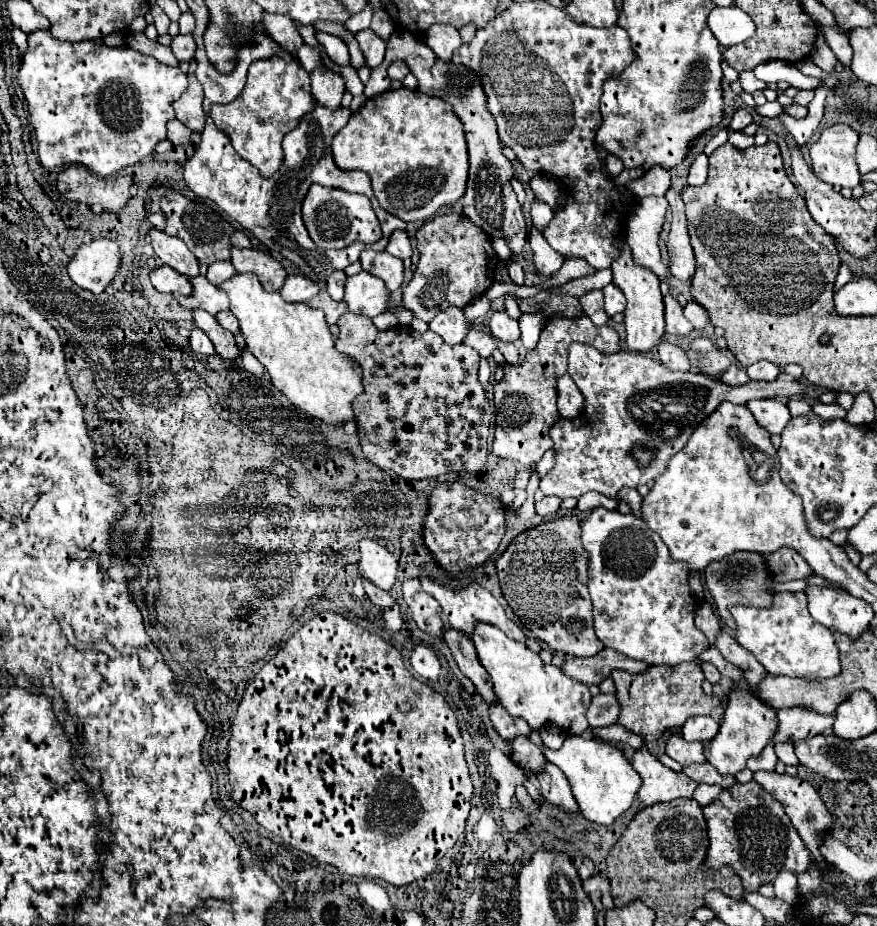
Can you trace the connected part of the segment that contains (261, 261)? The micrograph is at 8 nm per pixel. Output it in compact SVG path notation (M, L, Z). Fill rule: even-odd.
M232 248L232 264L236 272L252 272L260 278L266 290L280 290L288 272L284 266L266 252L254 248Z

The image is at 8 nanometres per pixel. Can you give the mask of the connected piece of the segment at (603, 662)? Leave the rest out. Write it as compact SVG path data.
M604 648L596 656L590 658L568 658L562 670L572 676L574 680L580 680L588 686L600 684L604 678L610 676L612 670L626 670L626 672L646 672L652 664L646 664L642 660L630 660L628 656L622 656L620 652L614 652L612 648Z

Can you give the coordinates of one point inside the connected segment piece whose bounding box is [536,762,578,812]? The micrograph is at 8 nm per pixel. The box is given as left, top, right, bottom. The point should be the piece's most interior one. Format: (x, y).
(553, 784)

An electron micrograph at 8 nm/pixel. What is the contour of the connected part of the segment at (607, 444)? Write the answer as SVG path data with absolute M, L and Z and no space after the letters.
M572 344L568 348L568 374L580 388L586 398L586 408L580 416L568 420L560 418L550 436L556 448L556 464L554 468L542 478L540 490L544 494L554 494L564 498L578 498L588 490L596 490L604 496L616 498L622 486L640 486L652 484L656 476L666 470L668 460L680 452L696 426L710 416L720 402L728 400L734 404L746 404L754 398L780 398L780 396L794 396L806 390L804 382L794 380L788 374L780 374L774 382L754 382L750 380L744 386L728 386L722 382L712 380L706 374L692 374L692 372L674 372L666 368L662 362L654 360L646 354L636 352L618 352L618 354L602 354L592 346L586 344Z

